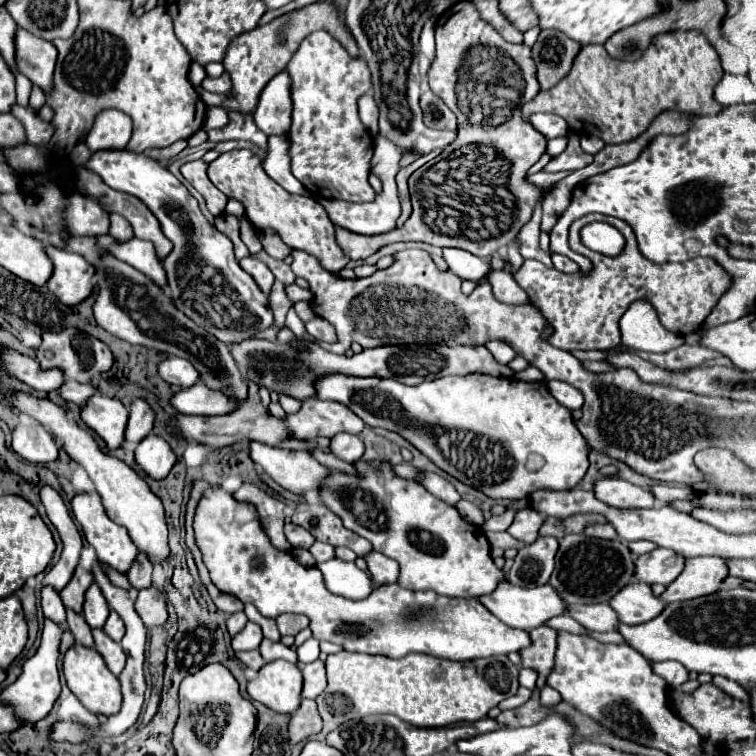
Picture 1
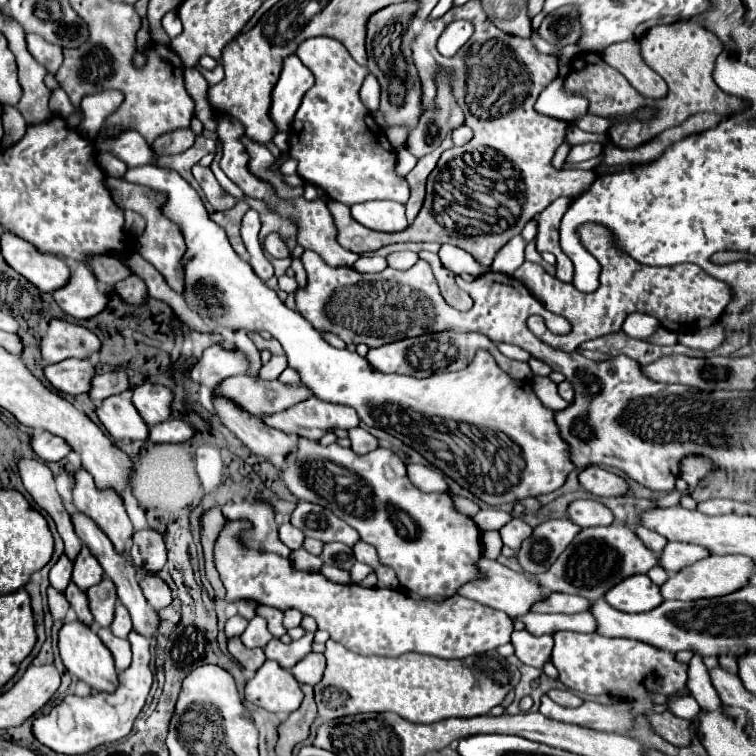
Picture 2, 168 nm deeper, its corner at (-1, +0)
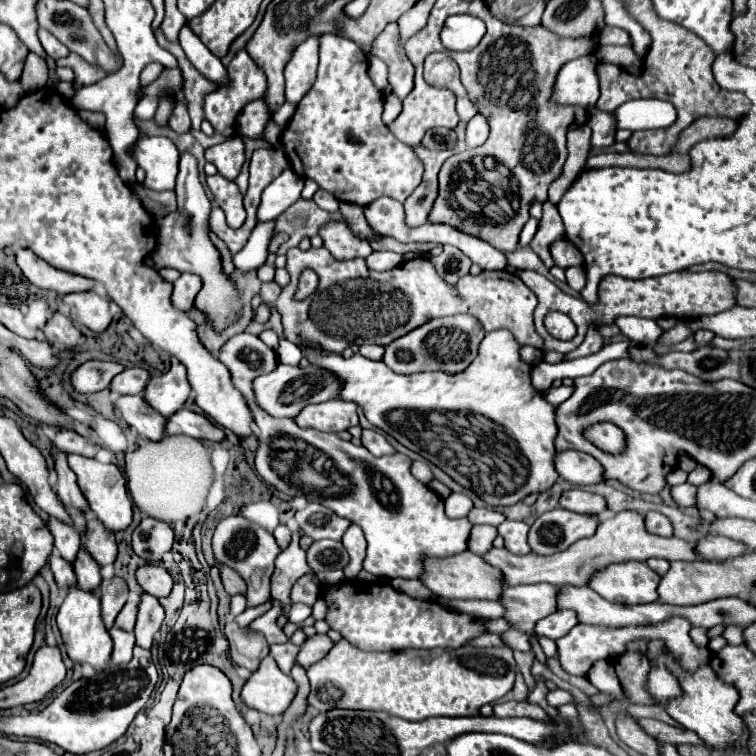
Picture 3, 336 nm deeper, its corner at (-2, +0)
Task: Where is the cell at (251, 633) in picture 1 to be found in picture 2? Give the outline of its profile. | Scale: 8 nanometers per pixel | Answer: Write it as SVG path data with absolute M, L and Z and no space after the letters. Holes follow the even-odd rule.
M253 617L249 621L245 633L241 635L241 641L245 647L265 647L271 639L273 639L273 635L267 631L267 623L261 617Z

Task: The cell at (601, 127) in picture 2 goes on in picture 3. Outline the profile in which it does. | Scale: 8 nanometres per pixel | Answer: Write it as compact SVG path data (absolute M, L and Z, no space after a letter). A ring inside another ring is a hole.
M636 99L626 101L616 111L618 129L660 129L670 127L676 121L676 109L668 101L660 99Z

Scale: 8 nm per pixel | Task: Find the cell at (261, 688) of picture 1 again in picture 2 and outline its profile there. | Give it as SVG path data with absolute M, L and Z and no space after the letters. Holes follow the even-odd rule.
M267 659L255 677L247 681L245 699L271 713L291 713L299 709L303 693L299 681L287 669Z

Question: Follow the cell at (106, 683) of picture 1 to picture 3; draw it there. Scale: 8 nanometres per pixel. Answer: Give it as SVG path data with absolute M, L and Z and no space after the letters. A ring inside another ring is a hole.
M78 585L68 589L68 593L64 597L64 603L58 609L56 623L62 631L64 647L66 647L66 653L72 661L90 663L94 669L104 669L106 667L106 661L110 659L110 653L112 653L112 639L110 639L108 629L102 623L100 599L98 599L96 593L88 593L84 589L80 589Z

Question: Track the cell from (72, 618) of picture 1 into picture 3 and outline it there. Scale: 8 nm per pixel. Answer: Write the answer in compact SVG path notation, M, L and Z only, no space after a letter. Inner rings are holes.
M80 545L80 553L76 555L74 571L76 571L76 577L78 577L80 589L88 589L88 591L98 589L100 565L96 565L96 561L92 561L92 557L88 557L88 553L84 553L84 545Z

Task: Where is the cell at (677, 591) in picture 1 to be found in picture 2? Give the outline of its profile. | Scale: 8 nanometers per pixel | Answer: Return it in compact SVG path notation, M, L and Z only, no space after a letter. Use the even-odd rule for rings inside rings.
M709 555L703 561L697 561L679 573L673 573L665 585L661 587L663 599L679 599L679 601L695 601L705 597L723 597L729 595L749 583L749 575L753 573L755 563L745 555Z

